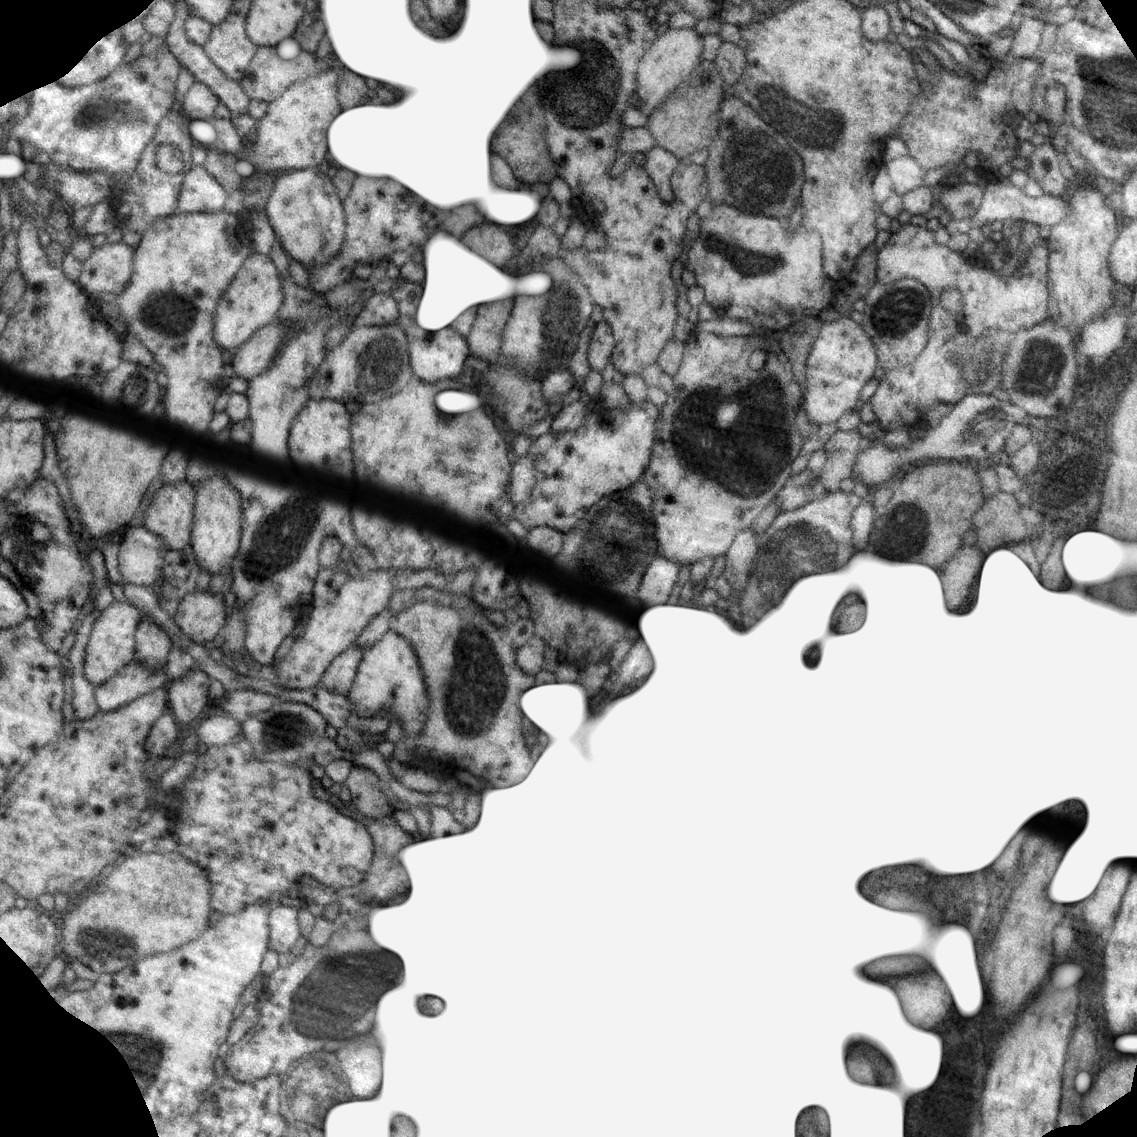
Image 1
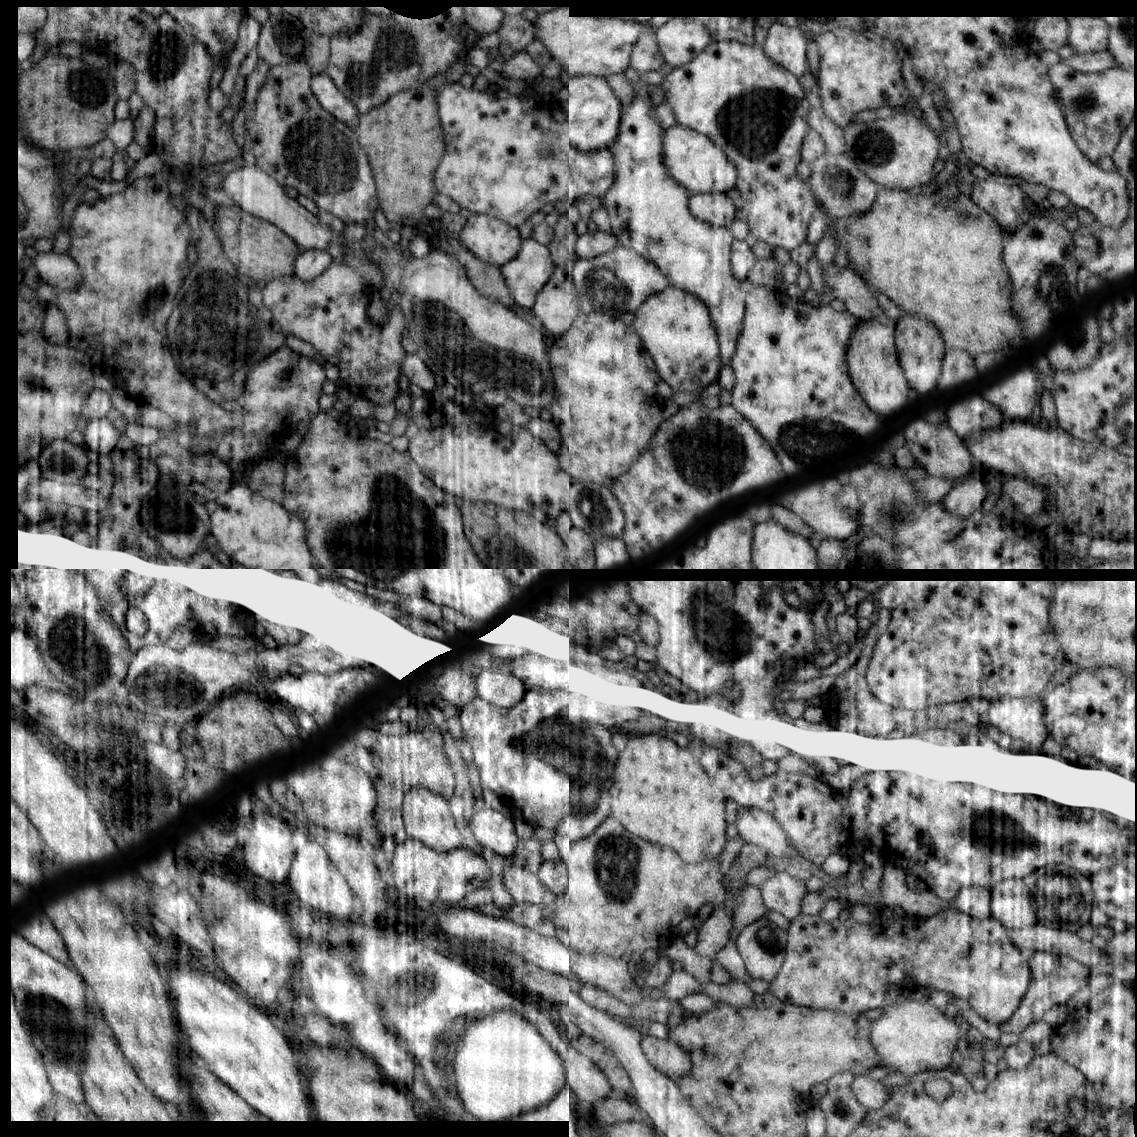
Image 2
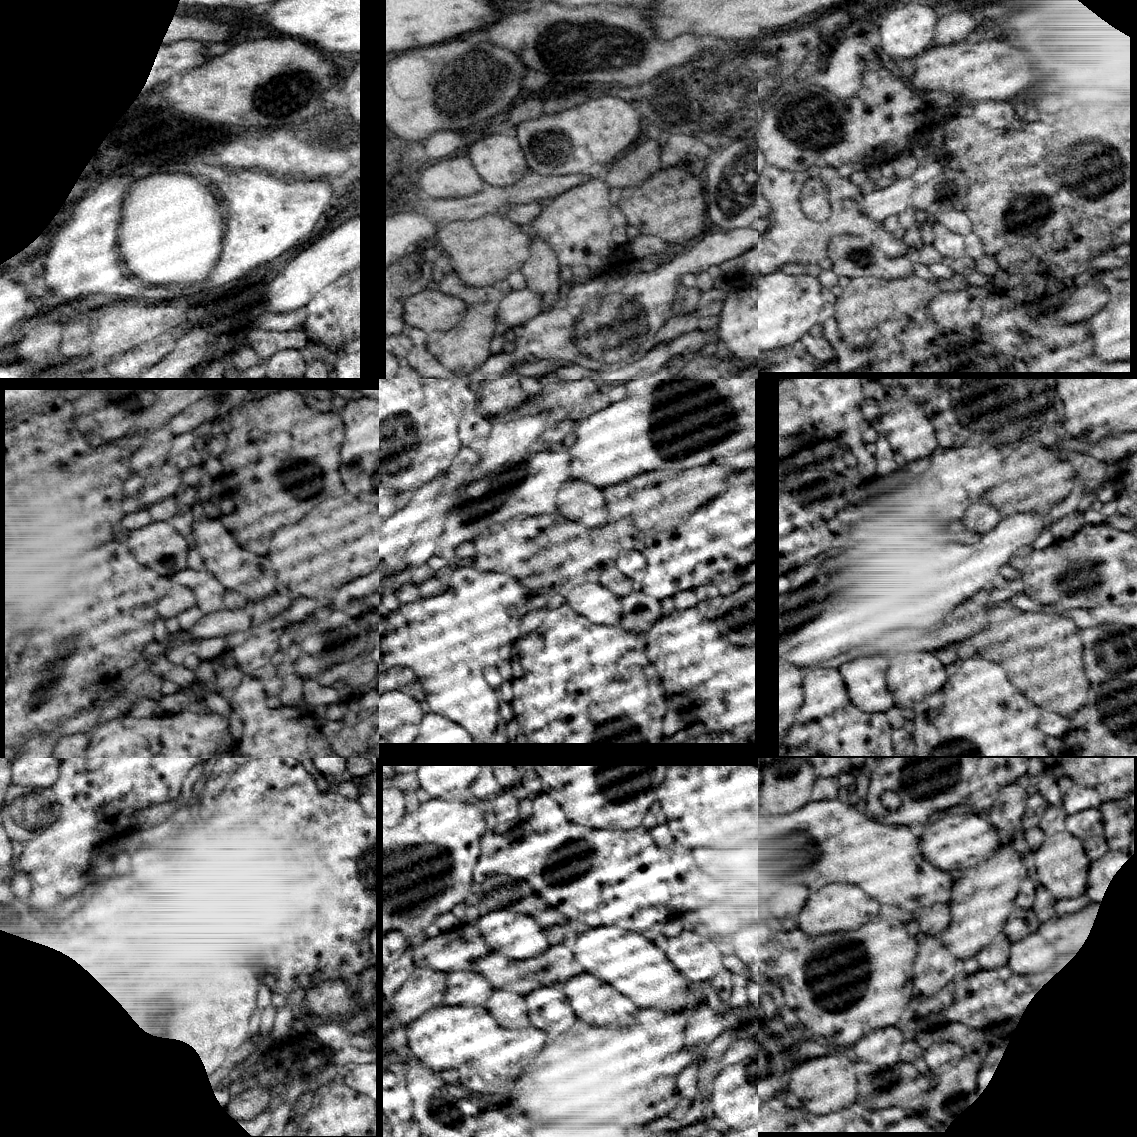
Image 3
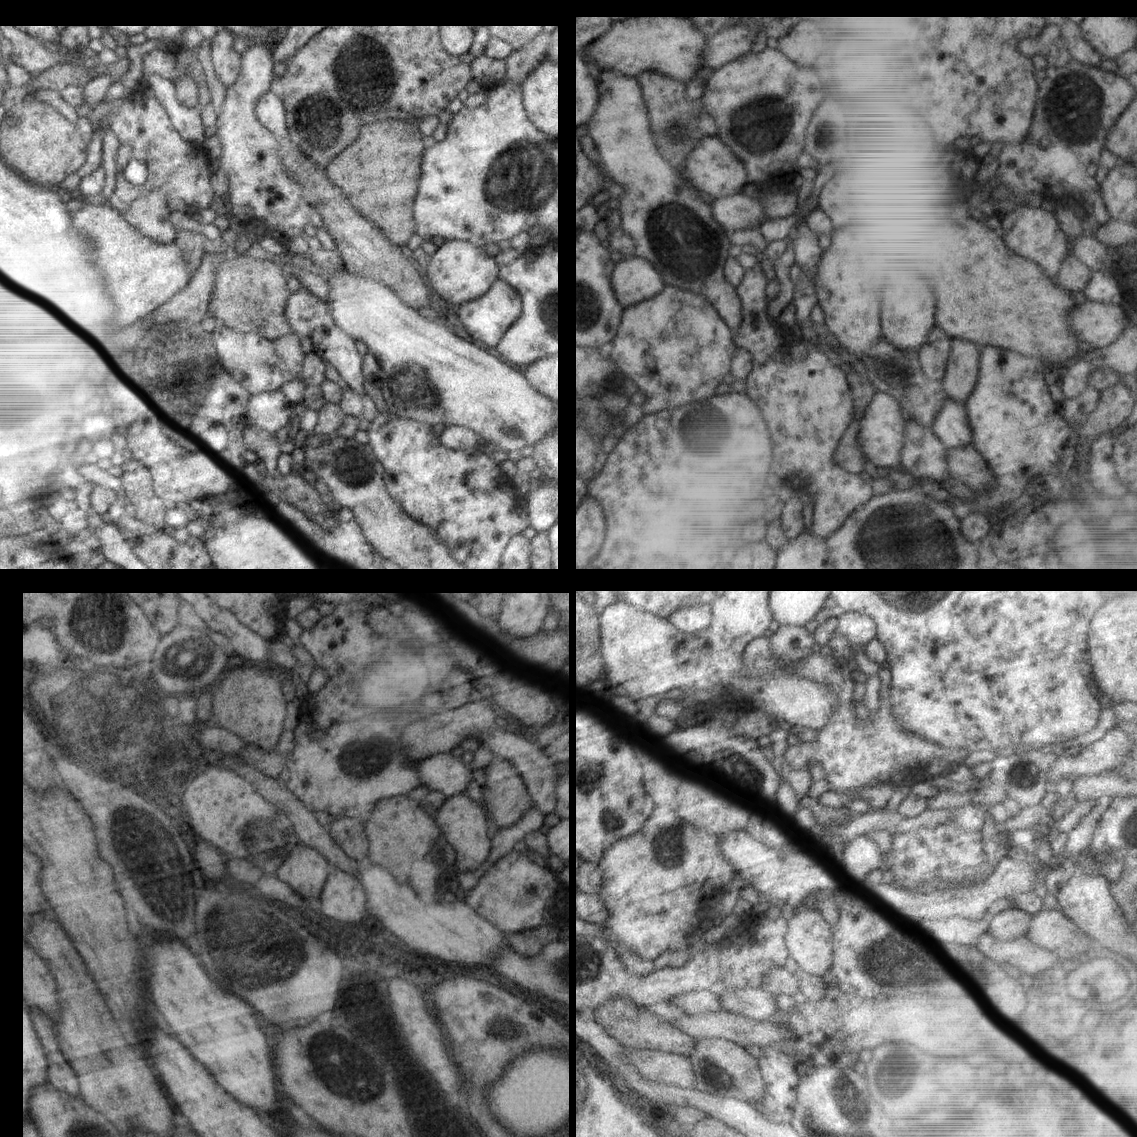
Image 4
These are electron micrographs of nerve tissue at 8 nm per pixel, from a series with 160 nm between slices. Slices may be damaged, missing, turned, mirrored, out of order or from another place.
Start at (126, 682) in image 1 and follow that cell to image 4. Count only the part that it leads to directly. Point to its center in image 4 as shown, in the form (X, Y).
(953, 428)

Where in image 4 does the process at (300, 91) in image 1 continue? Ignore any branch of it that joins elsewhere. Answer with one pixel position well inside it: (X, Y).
(670, 44)

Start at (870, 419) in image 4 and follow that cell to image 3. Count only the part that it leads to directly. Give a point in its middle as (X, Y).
(518, 936)

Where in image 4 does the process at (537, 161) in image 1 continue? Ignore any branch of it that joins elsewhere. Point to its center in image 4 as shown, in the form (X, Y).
(380, 175)

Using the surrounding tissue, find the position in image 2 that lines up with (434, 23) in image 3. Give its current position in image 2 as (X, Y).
(194, 974)

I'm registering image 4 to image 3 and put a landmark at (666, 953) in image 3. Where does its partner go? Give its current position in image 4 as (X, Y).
(828, 295)

